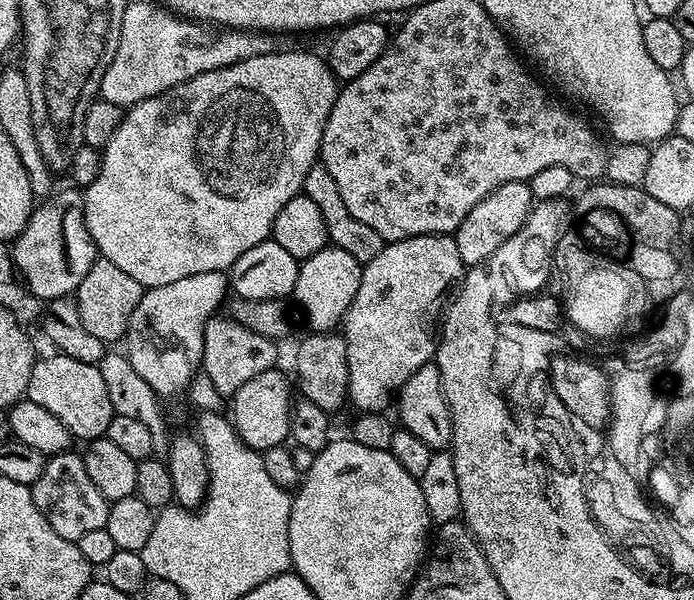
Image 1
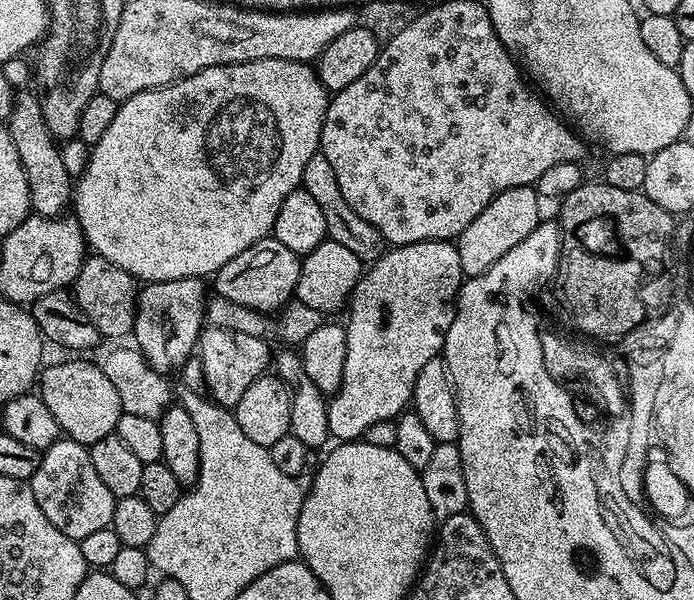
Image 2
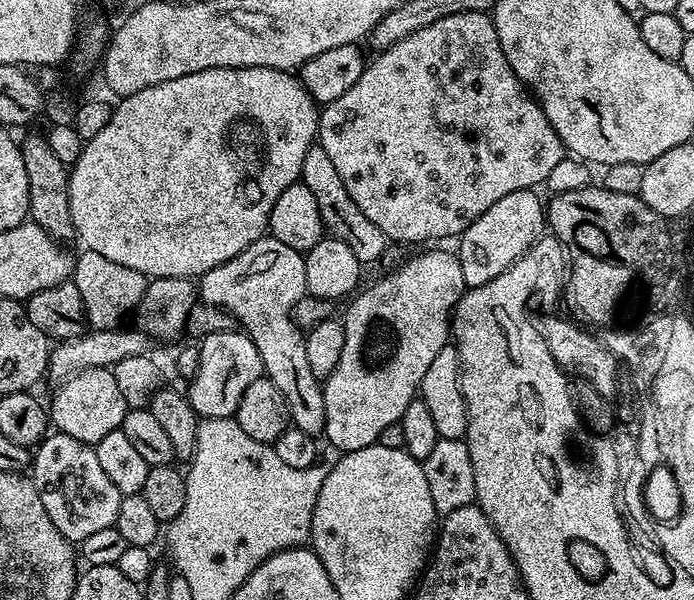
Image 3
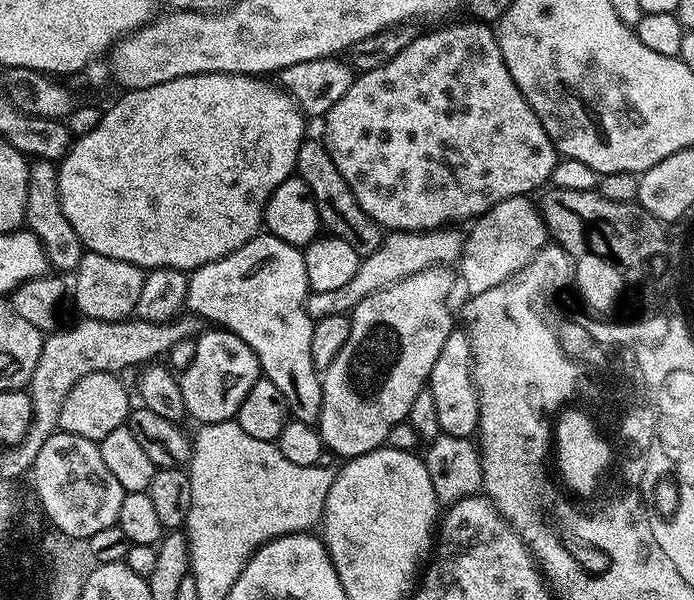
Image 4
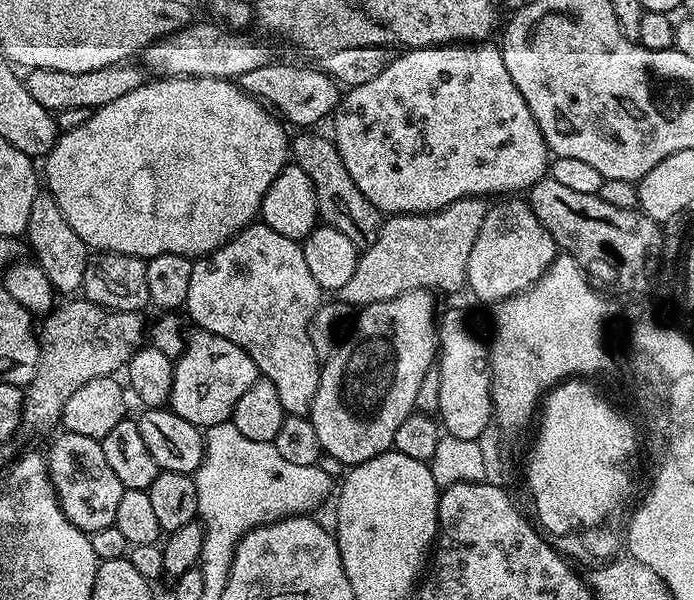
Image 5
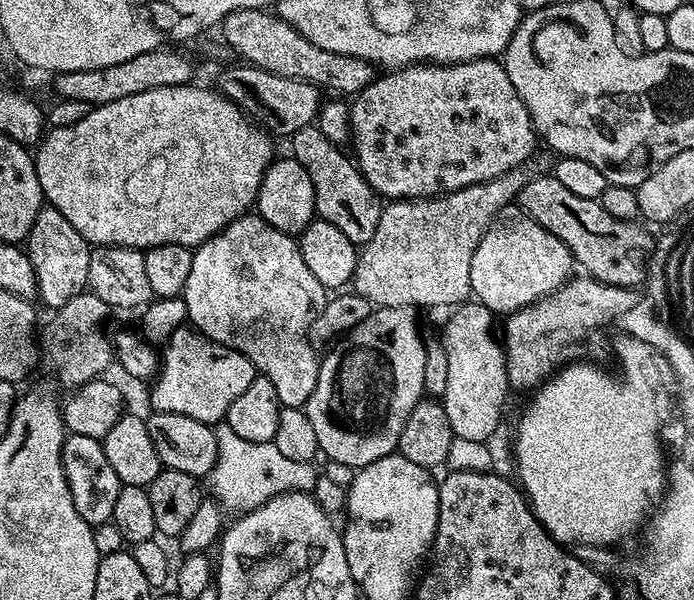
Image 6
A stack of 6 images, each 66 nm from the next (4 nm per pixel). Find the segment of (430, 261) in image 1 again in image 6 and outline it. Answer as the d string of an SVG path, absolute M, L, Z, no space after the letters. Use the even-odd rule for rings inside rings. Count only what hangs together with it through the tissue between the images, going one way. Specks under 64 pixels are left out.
M376 308L331 349L333 352L328 357L321 359L318 382L314 394L310 394L306 411L314 425L320 452L327 459L359 470L399 449L402 426L406 426L406 418L410 418L414 406L425 395L426 340L420 337L416 316L410 308Z

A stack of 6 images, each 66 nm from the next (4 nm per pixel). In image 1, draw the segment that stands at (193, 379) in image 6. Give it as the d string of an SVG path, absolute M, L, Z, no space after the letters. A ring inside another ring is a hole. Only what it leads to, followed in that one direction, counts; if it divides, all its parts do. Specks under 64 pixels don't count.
M217 314L206 322L202 371L223 396L230 398L245 382L250 382L250 378L277 363L276 348L277 341L262 338L262 334L256 334L254 330L228 319L227 315Z

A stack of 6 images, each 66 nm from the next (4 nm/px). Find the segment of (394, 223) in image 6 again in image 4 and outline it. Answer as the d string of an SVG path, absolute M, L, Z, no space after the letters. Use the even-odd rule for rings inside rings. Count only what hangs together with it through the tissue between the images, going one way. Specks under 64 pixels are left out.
M449 226L446 228L435 228L432 232L393 232L389 231L383 237L374 250L374 254L363 257L358 266L358 274L346 282L346 286L338 290L322 290L321 292L309 291L304 312L314 322L322 318L330 318L330 314L351 313L362 298L370 298L378 290L382 290L410 276L428 269L439 269L441 266L452 266L459 261L464 252L463 231L459 232L459 227Z

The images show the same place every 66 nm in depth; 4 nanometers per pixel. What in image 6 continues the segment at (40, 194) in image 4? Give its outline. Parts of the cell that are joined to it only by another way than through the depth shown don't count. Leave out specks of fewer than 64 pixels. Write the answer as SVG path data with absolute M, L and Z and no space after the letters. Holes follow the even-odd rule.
M45 206L38 210L38 218L34 218L34 226L30 226L30 234L26 241L26 251L30 258L30 266L34 266L34 278L36 279L36 296L44 304L49 304L49 309L55 310L62 306L64 302L70 300L79 292L88 288L88 275L90 274L90 254L92 248L70 222L66 222L63 214L58 214L58 210L51 206Z

